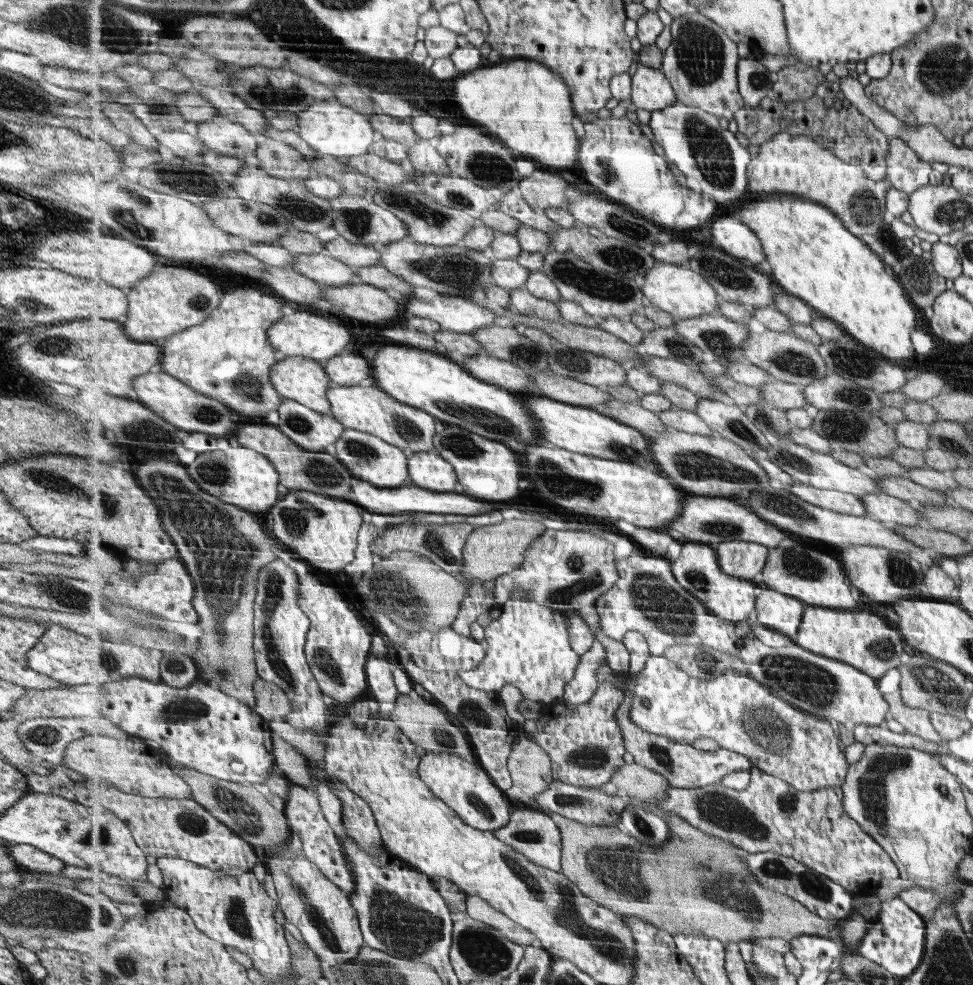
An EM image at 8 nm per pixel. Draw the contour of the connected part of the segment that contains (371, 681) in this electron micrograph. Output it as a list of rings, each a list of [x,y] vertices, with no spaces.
[[[373,656],[367,662],[368,689],[370,697],[377,702],[395,704],[400,695],[392,668],[392,664],[384,657]]]

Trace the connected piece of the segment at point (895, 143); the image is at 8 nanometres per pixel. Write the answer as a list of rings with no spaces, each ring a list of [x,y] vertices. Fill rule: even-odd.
[[[902,138],[890,139],[887,181],[896,190],[913,194],[929,185],[931,163],[923,160]]]

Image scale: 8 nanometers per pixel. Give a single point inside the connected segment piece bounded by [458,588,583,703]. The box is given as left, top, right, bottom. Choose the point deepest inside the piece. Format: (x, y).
(528, 646)

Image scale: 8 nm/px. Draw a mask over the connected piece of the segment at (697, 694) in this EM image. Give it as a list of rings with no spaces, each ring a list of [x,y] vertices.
[[[651,655],[645,669],[633,681],[629,673],[621,673],[609,666],[608,659],[599,669],[599,684],[613,682],[623,690],[625,701],[627,694],[635,694],[635,701],[631,707],[631,720],[639,728],[649,734],[669,737],[678,743],[689,743],[699,738],[714,738],[720,748],[732,750],[747,755],[754,767],[759,767],[767,773],[775,775],[791,784],[796,790],[815,792],[828,787],[842,787],[850,769],[850,762],[845,758],[839,736],[833,730],[833,724],[817,715],[801,710],[791,703],[778,698],[769,687],[754,680],[749,674],[741,676],[735,670],[713,679],[699,679],[683,671],[666,656]]]

